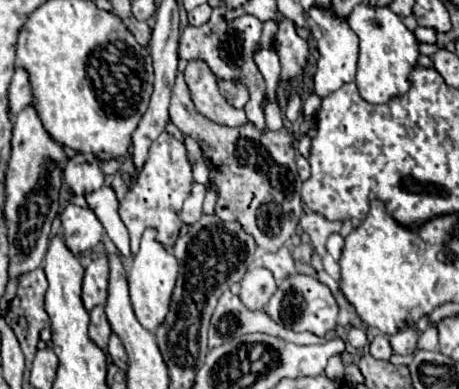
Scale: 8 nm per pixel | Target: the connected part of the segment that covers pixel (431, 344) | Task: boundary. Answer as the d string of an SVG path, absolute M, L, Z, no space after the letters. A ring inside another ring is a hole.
M430 323L428 329L420 335L418 349L428 349L428 351L436 351L438 349L438 325L436 323Z

